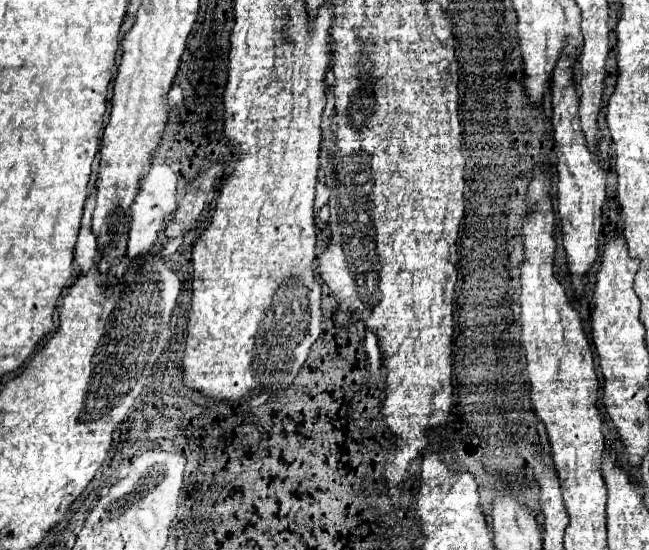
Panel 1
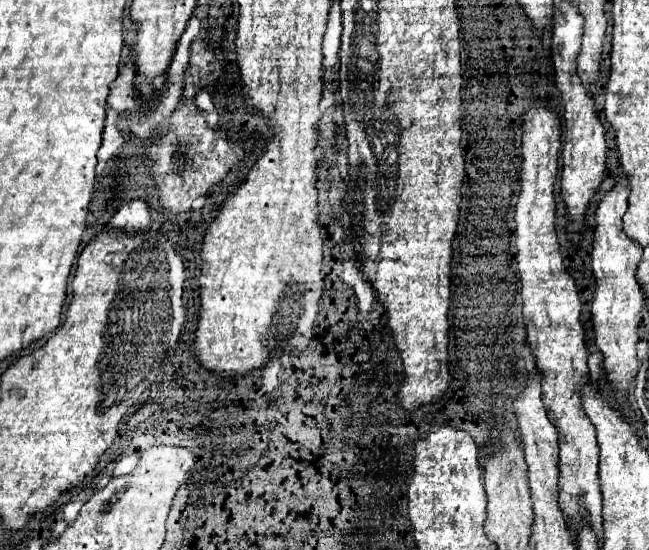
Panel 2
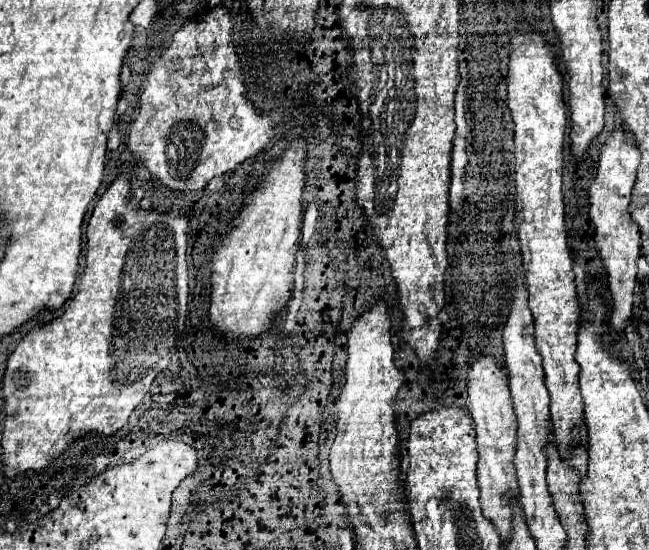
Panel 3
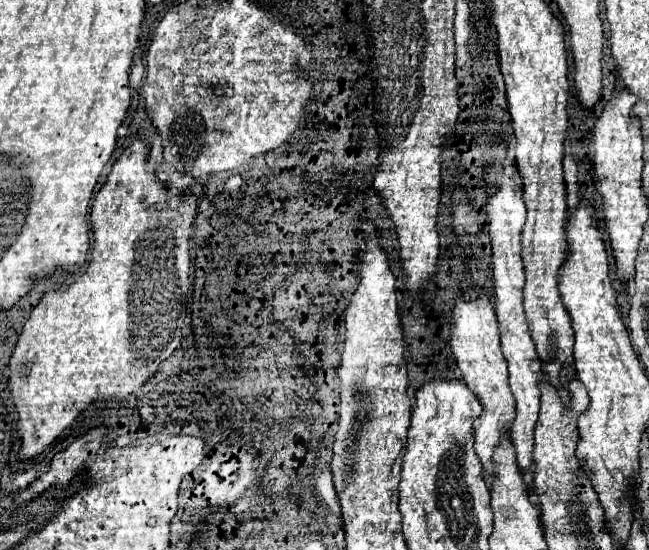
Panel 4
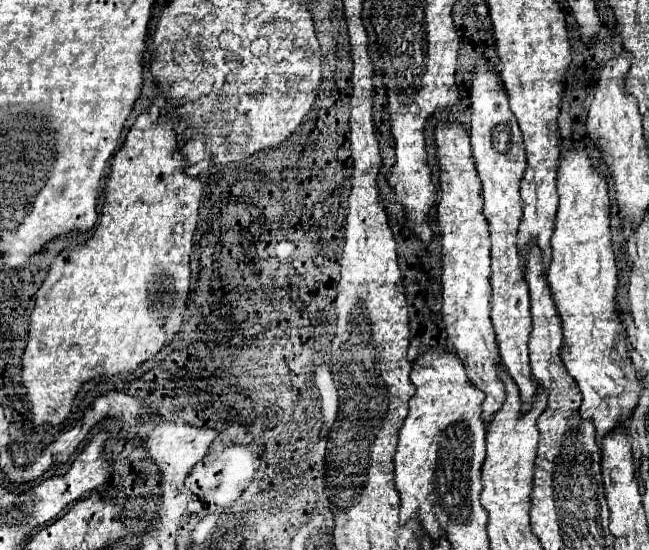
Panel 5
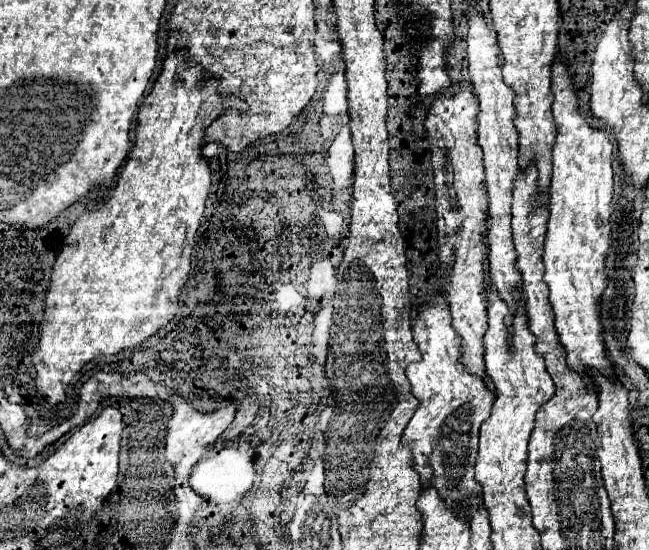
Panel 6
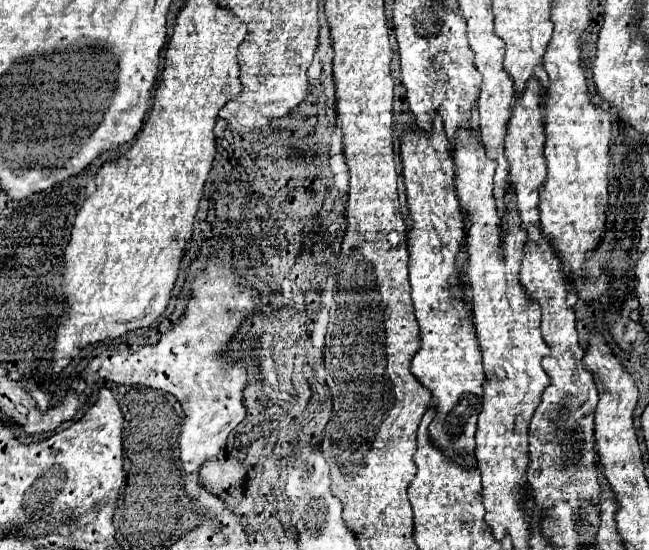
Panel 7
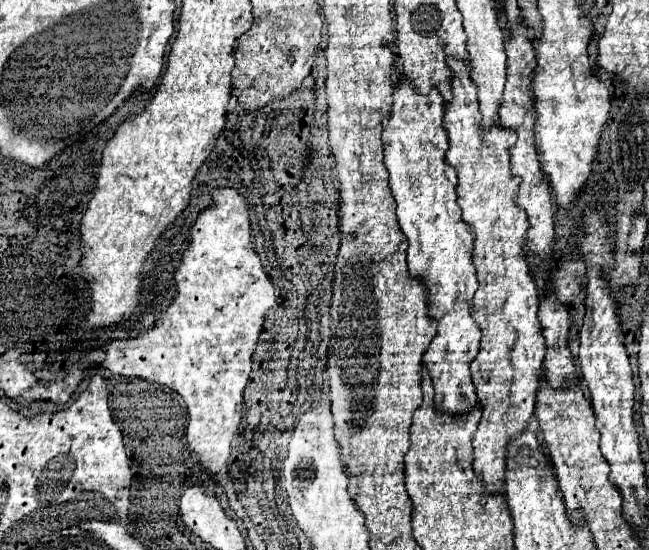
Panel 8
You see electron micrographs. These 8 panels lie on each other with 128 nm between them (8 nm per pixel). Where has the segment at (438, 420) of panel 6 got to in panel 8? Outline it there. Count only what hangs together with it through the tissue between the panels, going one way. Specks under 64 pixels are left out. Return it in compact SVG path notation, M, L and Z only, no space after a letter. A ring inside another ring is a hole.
M402 82L394 88L394 106L392 114L384 118L384 164L390 172L390 188L396 196L396 214L402 232L408 238L408 270L412 278L420 278L420 282L428 290L428 314L432 320L438 322L436 336L432 338L428 350L424 352L424 366L430 372L436 396L434 396L434 406L436 410L450 414L450 416L460 416L470 412L474 406L478 406L476 398L476 388L470 378L470 362L476 358L476 352L480 350L480 328L470 316L470 306L472 306L472 296L478 288L478 280L474 274L474 264L472 264L472 232L470 226L464 224L460 216L460 206L456 204L456 174L454 170L446 164L446 148L448 148L448 136L442 124L444 116L444 100L438 94L438 90L432 90L428 96L420 96L414 92L410 82Z

